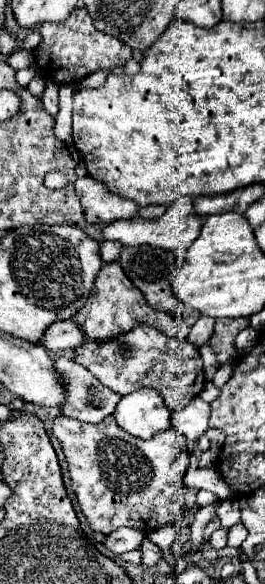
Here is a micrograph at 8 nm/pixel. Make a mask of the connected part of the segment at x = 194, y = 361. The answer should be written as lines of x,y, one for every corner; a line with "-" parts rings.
136,326
108,342
84,342
74,348
74,360
86,366
102,384
120,396
144,386
154,388
164,398
164,406
172,412
188,406
188,402
198,396
206,384
198,348
188,340
168,338
150,326

